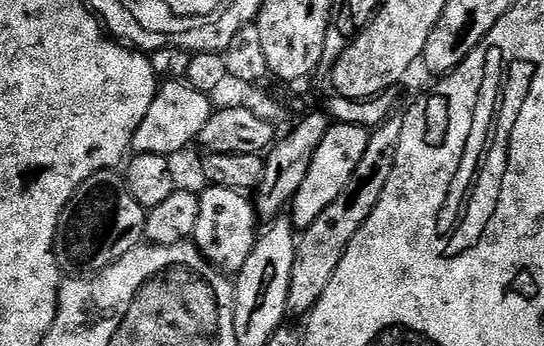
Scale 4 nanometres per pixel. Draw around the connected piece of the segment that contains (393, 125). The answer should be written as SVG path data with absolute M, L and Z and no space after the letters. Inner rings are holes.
M393 115L383 121L368 134L366 151L359 161L354 175L350 175L350 183L346 183L346 191L310 223L310 227L299 234L296 243L294 271L290 275L290 291L288 292L288 312L295 315L307 315L318 303L322 291L330 287L330 279L334 279L334 271L338 271L338 263L342 263L342 255L354 239L354 235L370 219L370 211L378 207L382 199L382 191L386 191L386 183L390 183L390 171L394 171L394 163L398 159L398 143L402 143L403 116Z

